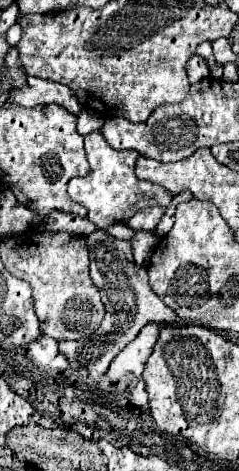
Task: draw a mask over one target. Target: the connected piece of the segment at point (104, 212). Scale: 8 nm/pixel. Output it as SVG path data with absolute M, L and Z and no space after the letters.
M96 129L88 135L84 135L84 147L86 147L86 157L90 161L90 173L84 177L74 177L70 179L68 193L72 201L84 205L88 209L88 219L100 227L106 229L112 223L126 223L134 213L146 209L146 207L162 207L168 209L174 195L166 193L160 185L154 185L150 181L140 181L134 175L134 165L140 153L134 153L132 149L128 151L116 151L108 145L108 141L102 137L102 131Z

